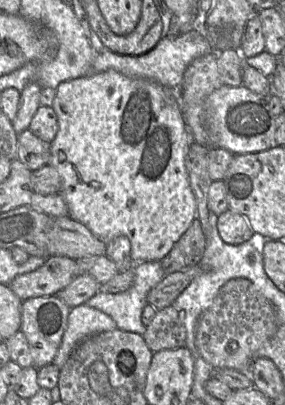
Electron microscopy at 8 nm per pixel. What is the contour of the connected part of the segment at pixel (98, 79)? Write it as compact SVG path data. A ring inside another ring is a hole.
M115 70L96 72L86 77L62 82L55 90L55 98L51 108L57 115L58 132L50 143L51 157L48 165L55 168L61 177L62 186L58 194L62 196L67 205L68 216L86 226L104 243L108 244L116 236L126 236L130 240L131 257L134 266L136 263L161 261L197 218L196 200L185 164L191 143L191 135L177 103L176 90L167 89L149 80L129 78Z

